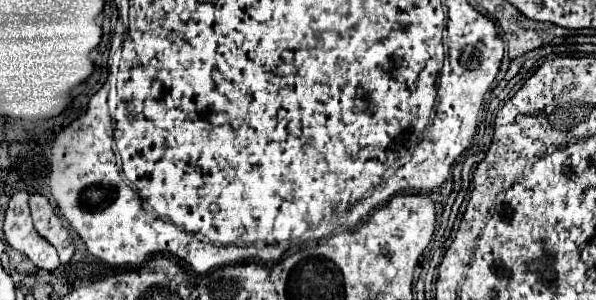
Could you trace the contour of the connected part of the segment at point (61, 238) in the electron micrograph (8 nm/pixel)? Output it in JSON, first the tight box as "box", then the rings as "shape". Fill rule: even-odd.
{"box":[30,195,74,263],"shape":[[[32,195],[30,197],[30,209],[32,209],[32,221],[34,229],[50,243],[56,247],[60,255],[60,263],[68,263],[70,257],[74,255],[74,241],[70,237],[70,231],[64,227],[60,217],[54,213],[50,207],[48,199],[44,195]]]}

